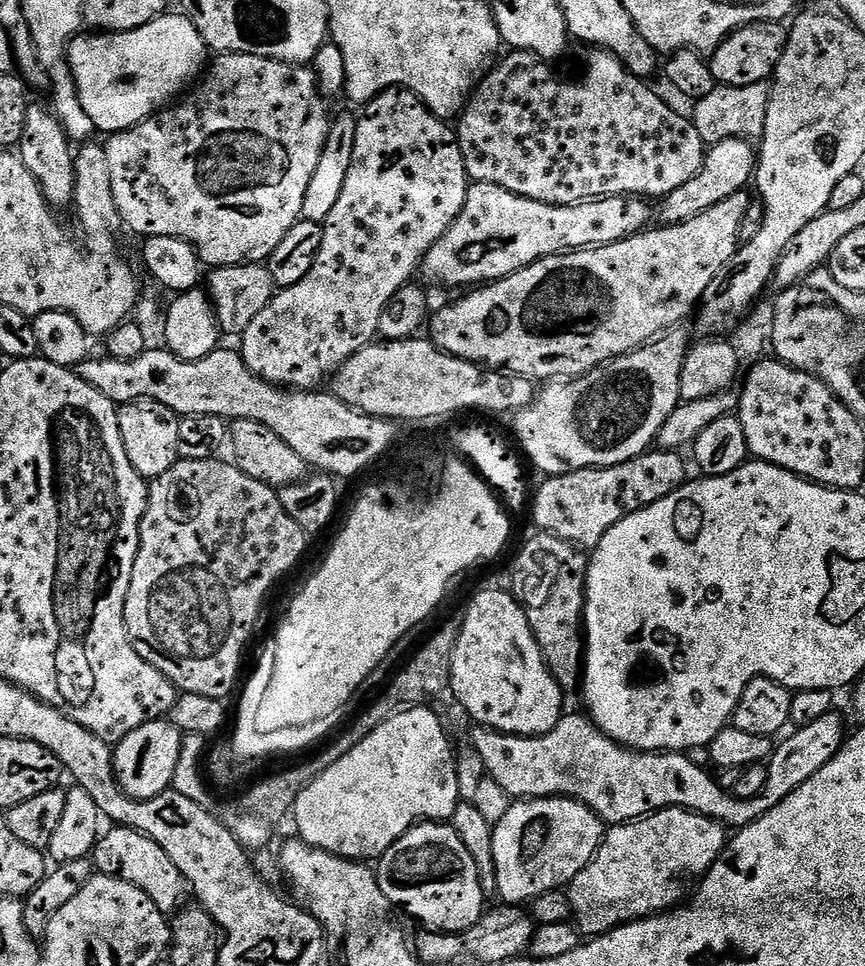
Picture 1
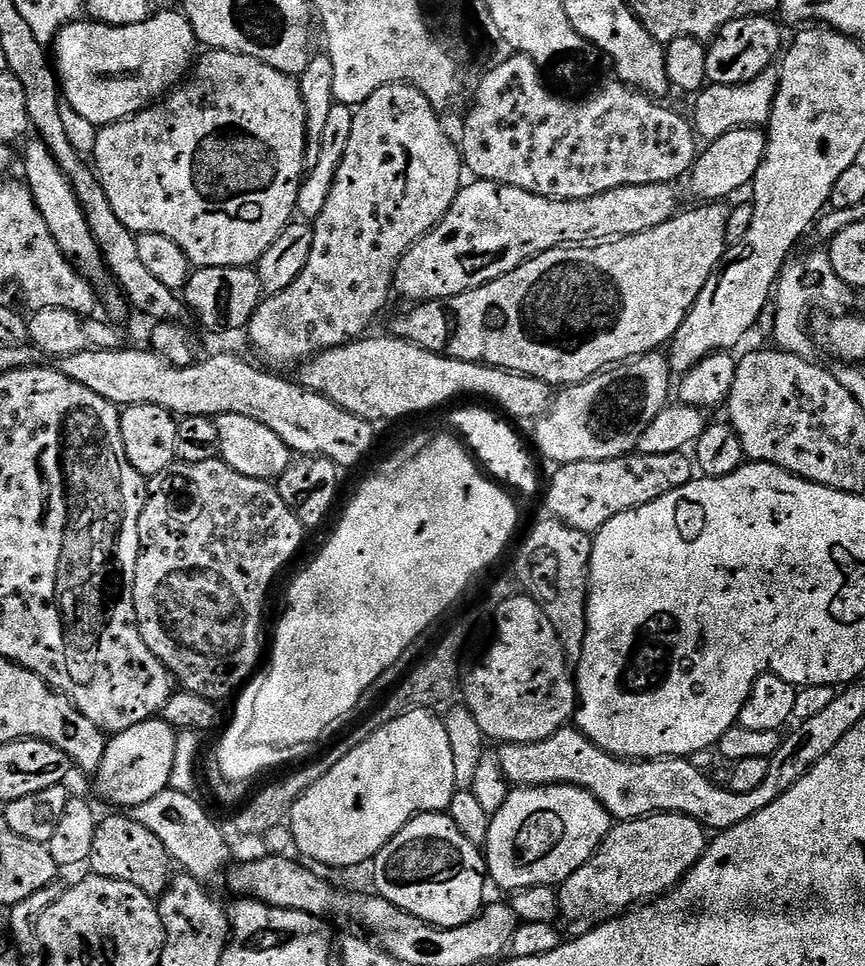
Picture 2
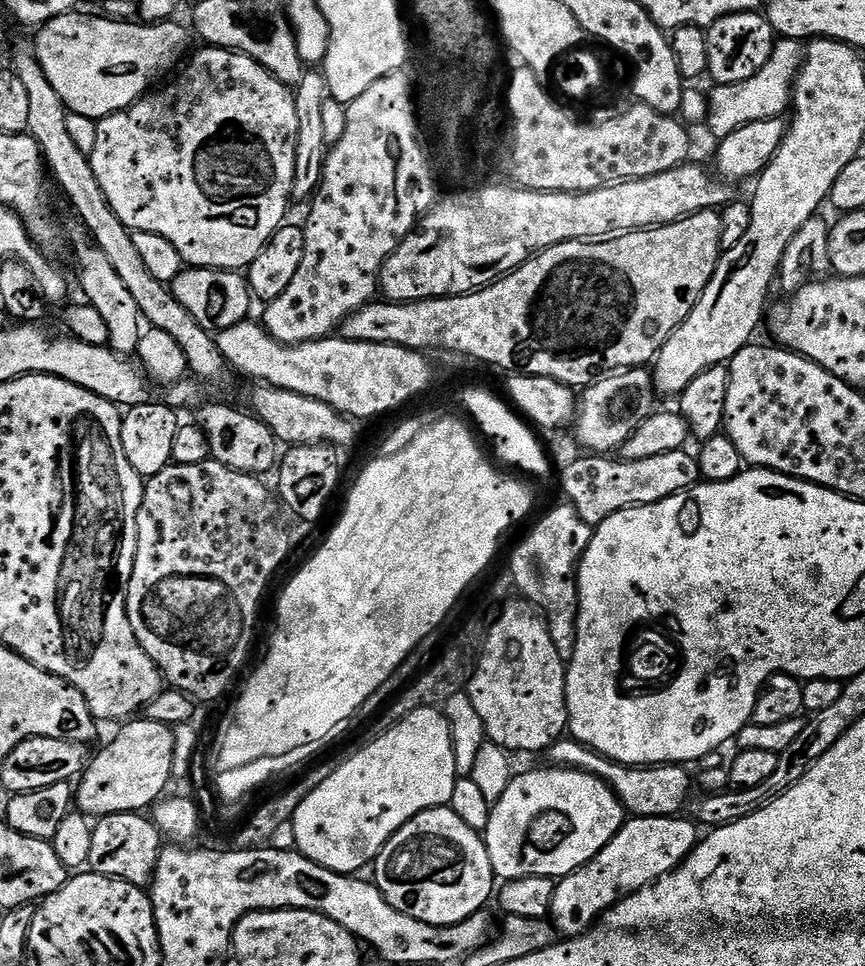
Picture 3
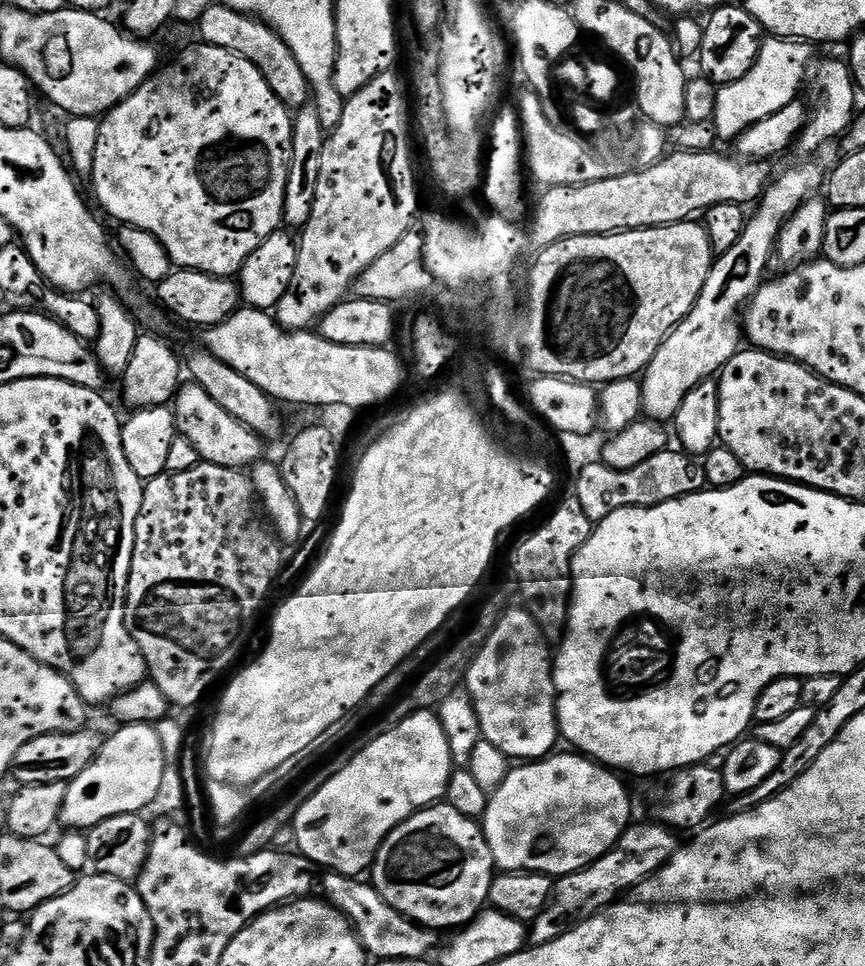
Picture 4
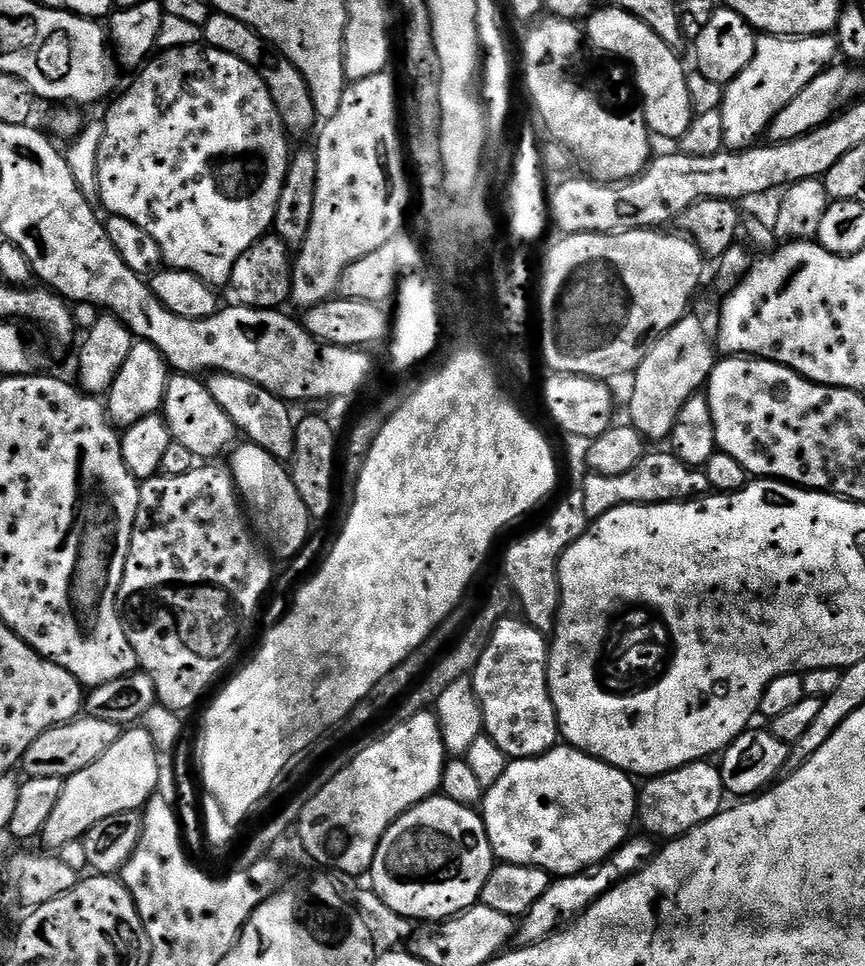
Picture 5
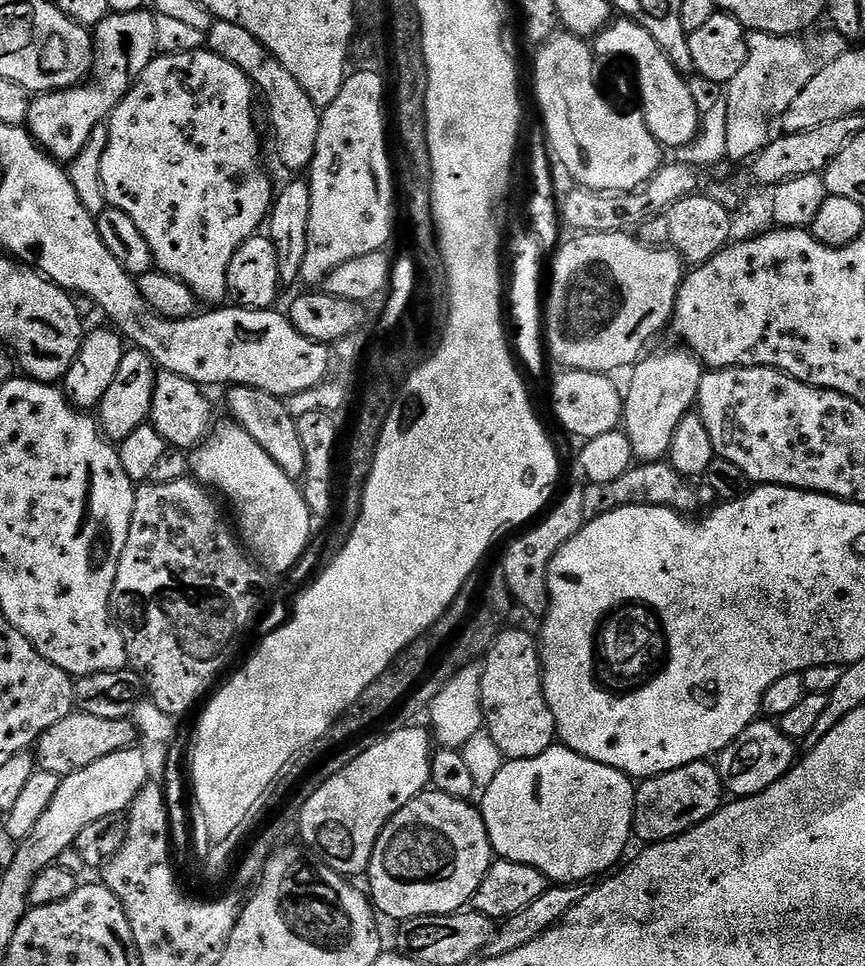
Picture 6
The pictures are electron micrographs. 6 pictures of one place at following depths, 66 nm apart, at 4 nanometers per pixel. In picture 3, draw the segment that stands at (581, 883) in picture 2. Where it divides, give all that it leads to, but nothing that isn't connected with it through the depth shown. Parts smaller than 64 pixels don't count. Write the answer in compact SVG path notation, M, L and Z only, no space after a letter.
M674 815L625 819L615 838L589 864L557 883L550 913L551 923L569 937L582 936L609 908L630 894L649 887L667 872L673 872L684 863L698 843L697 825L691 819L680 819L684 818Z

